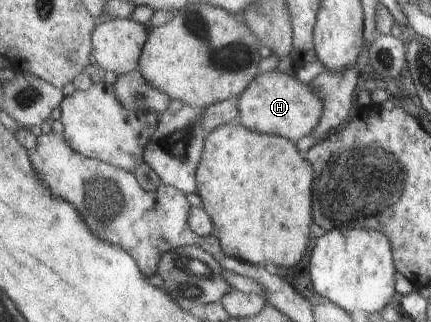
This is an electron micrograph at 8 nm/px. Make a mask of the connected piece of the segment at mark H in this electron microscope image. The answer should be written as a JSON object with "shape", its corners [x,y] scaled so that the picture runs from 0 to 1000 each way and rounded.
{"shape":[[[645,217],[606,227],[578,258],[575,273],[552,307],[552,385],[564,398],[610,413],[661,425],[682,444],[703,422],[724,416],[742,379],[752,332],[712,258],[698,258],[687,236],[673,236]]]}

